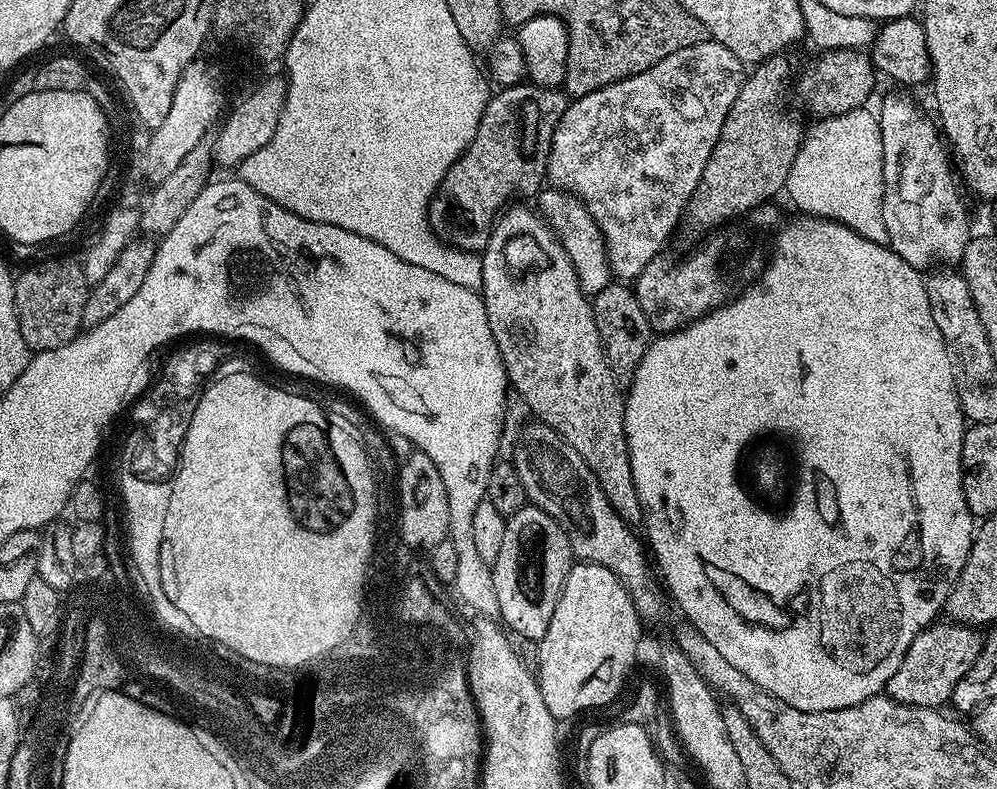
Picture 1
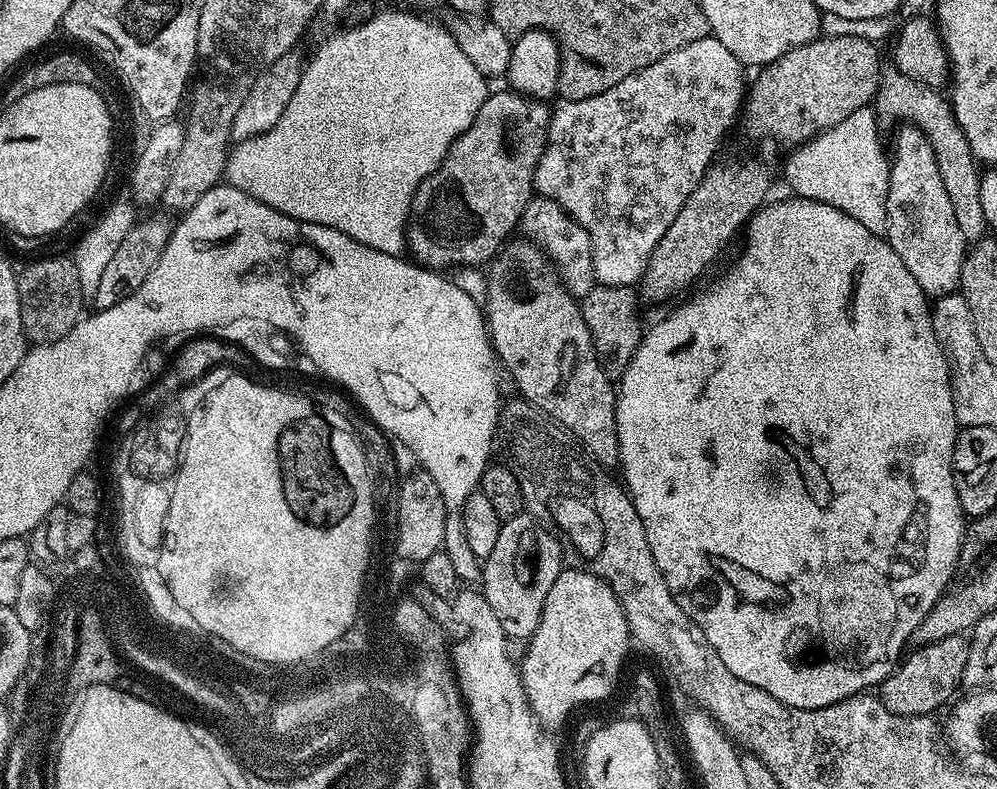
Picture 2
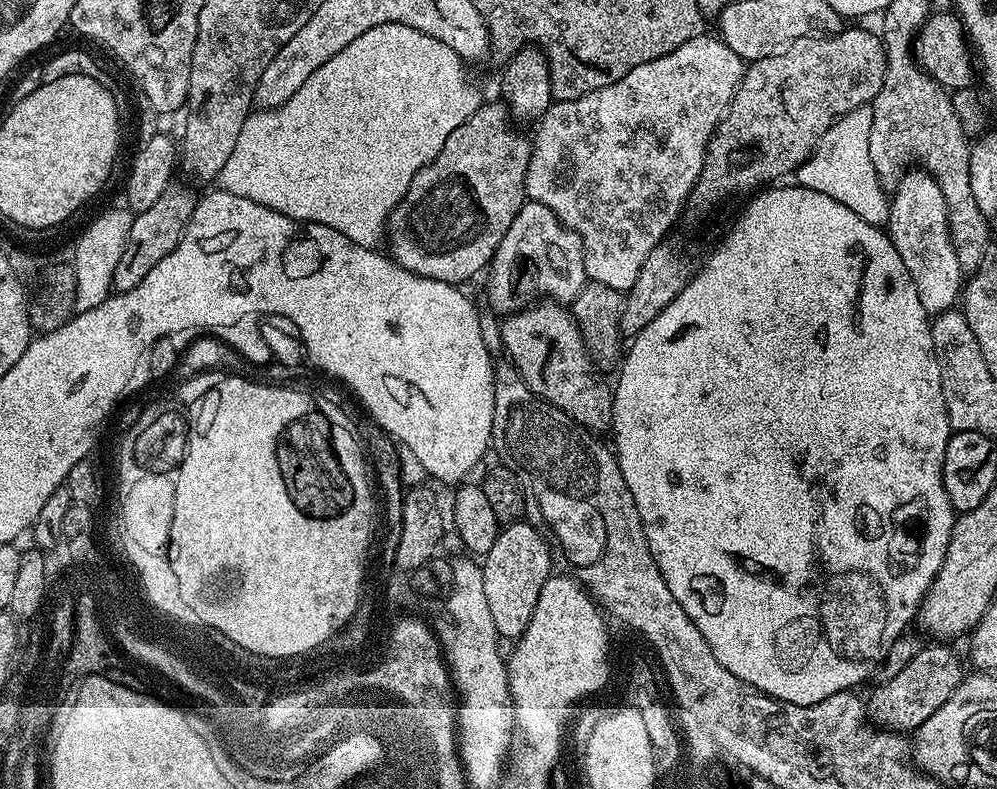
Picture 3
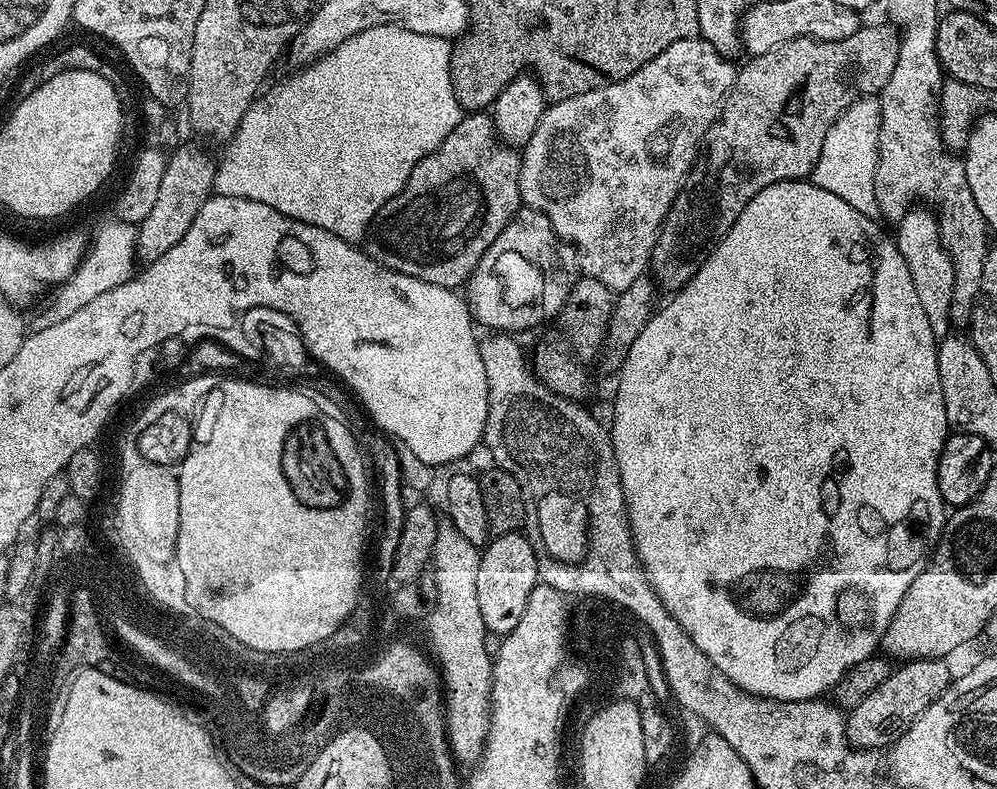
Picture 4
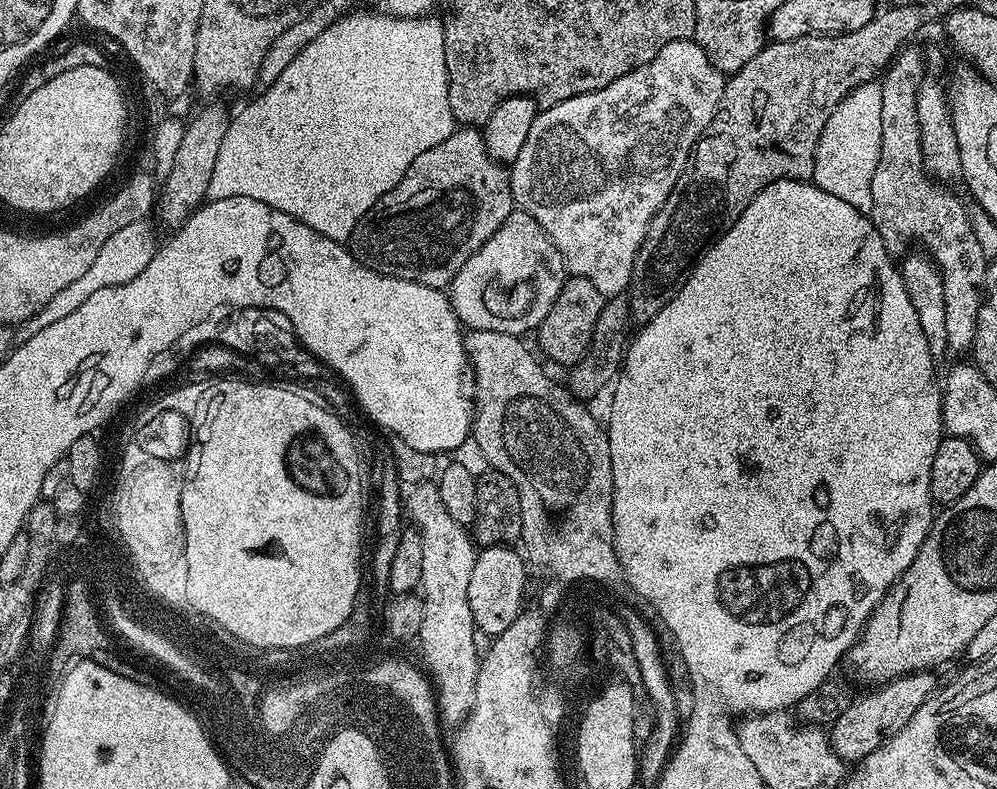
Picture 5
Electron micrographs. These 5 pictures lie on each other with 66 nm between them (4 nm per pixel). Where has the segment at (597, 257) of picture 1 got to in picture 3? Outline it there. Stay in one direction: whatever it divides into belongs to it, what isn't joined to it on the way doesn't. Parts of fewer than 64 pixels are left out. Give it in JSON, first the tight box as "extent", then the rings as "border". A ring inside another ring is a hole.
{"extent":[486,200,588,314],"border":[[[528,200],[522,210],[510,222],[510,230],[506,230],[506,238],[498,246],[492,263],[486,269],[488,276],[488,304],[496,312],[511,314],[521,311],[543,298],[565,306],[571,305],[576,295],[584,288],[588,275],[584,269],[584,243],[574,230],[564,227],[550,206],[542,206],[542,202]]]}

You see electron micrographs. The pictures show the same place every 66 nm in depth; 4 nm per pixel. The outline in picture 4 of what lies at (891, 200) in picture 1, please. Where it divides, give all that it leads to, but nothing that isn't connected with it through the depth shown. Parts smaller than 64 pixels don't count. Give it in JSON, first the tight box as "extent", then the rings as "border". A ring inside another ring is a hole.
{"extent":[894,206,954,338],"border":[[[913,206],[895,228],[894,239],[910,270],[910,279],[914,282],[914,290],[918,293],[918,302],[922,302],[926,322],[930,322],[930,330],[935,336],[943,338],[950,332],[954,268],[940,241],[940,224],[936,221],[936,213],[924,206]]]}

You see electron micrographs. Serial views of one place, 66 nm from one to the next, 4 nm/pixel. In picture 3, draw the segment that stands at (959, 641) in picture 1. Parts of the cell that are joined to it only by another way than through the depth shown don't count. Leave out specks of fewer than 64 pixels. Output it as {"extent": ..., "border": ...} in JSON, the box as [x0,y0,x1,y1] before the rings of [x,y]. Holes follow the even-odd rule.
{"extent":[866,643,962,734],"border":[[[933,643],[933,648],[921,647],[910,662],[906,662],[906,670],[894,674],[894,678],[877,683],[872,697],[867,697],[866,711],[871,723],[889,731],[901,734],[911,733],[922,726],[950,694],[960,685],[962,671],[960,672],[960,660],[951,652],[951,647],[943,643]]]}

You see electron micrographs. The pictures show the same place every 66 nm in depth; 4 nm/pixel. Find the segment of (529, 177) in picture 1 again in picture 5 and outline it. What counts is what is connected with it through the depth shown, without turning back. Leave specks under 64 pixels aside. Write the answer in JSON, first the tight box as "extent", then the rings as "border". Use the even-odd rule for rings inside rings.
{"extent":[350,126,514,290],"border":[[[460,126],[453,130],[450,134],[450,138],[446,138],[446,142],[438,142],[438,146],[434,146],[430,150],[425,150],[422,154],[418,154],[418,158],[414,158],[414,162],[410,162],[410,170],[406,170],[406,174],[402,174],[398,186],[394,186],[388,191],[384,198],[379,200],[378,203],[358,221],[356,229],[352,231],[350,247],[354,258],[358,258],[358,262],[370,266],[370,270],[378,270],[387,276],[406,278],[410,282],[418,282],[422,286],[430,286],[431,288],[444,290],[451,285],[452,279],[458,274],[458,270],[462,270],[462,266],[466,266],[466,262],[470,257],[499,230],[502,226],[502,222],[506,222],[506,218],[512,211],[514,211],[514,205],[512,202],[512,177],[509,169],[505,167],[505,165],[490,158],[490,154],[484,145],[483,131],[481,131],[479,127]]]}

